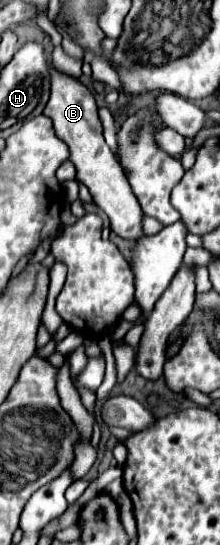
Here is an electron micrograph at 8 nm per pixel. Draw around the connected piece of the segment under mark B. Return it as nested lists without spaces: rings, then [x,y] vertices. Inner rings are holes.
[[[51,67],[51,97],[43,109],[43,115],[49,115],[57,137],[67,143],[69,153],[71,153],[69,159],[73,161],[77,169],[77,179],[83,185],[87,185],[93,201],[109,215],[111,229],[129,241],[137,241],[139,237],[143,237],[141,205],[131,191],[119,161],[115,159],[115,155],[111,153],[111,149],[107,147],[103,139],[103,127],[101,127],[97,105],[95,105],[91,91],[85,85],[81,85],[77,79]]]

